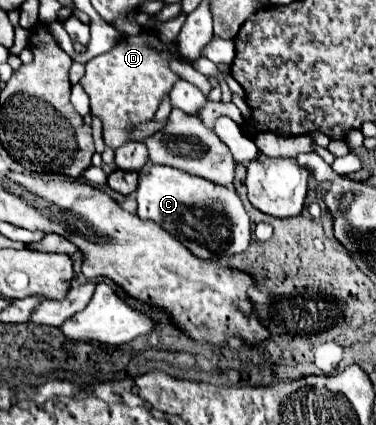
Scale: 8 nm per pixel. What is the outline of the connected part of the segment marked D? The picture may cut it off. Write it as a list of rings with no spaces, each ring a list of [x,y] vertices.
[[[142,30],[138,36],[124,36],[110,52],[100,54],[96,58],[92,58],[86,64],[86,74],[80,80],[84,92],[90,96],[90,110],[92,114],[98,114],[102,118],[104,124],[104,142],[106,146],[110,146],[112,150],[116,150],[118,146],[122,146],[124,142],[128,142],[128,128],[140,124],[140,122],[148,122],[152,120],[154,112],[158,110],[162,98],[166,94],[170,94],[172,86],[180,80],[178,74],[170,68],[172,60],[182,60],[180,52],[178,52],[178,44],[176,42],[162,42],[160,36],[154,30]]]

